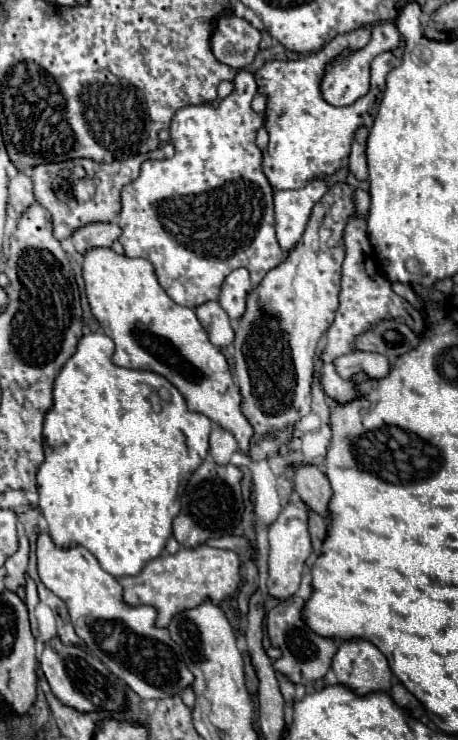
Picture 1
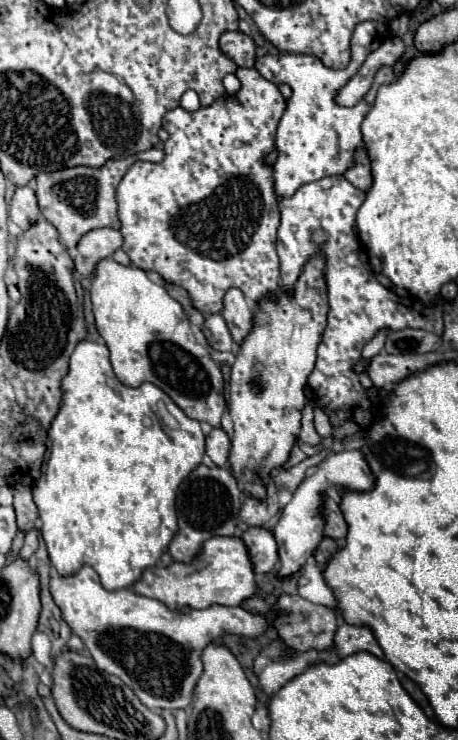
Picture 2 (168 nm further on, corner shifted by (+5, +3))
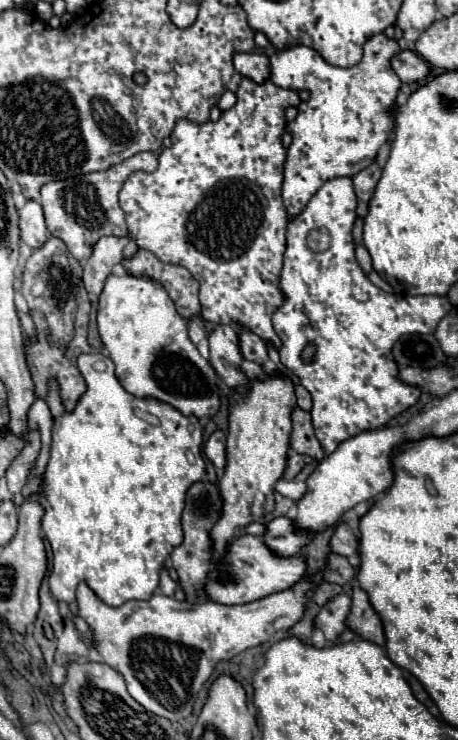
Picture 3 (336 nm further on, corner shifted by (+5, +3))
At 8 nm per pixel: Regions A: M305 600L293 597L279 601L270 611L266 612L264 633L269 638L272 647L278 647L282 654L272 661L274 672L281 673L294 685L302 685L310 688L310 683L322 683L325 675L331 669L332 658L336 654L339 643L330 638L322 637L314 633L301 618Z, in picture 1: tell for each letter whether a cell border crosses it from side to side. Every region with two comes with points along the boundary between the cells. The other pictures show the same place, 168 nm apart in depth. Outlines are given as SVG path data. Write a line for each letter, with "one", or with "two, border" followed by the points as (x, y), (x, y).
A: one

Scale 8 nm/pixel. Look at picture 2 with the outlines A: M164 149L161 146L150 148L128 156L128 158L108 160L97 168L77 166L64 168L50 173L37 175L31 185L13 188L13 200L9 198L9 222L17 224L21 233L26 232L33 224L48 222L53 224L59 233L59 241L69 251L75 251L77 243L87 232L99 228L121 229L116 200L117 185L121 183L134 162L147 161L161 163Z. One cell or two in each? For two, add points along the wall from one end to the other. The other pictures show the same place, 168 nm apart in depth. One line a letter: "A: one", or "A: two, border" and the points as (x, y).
A: two, border (31, 185), (38, 203), (43, 221)

